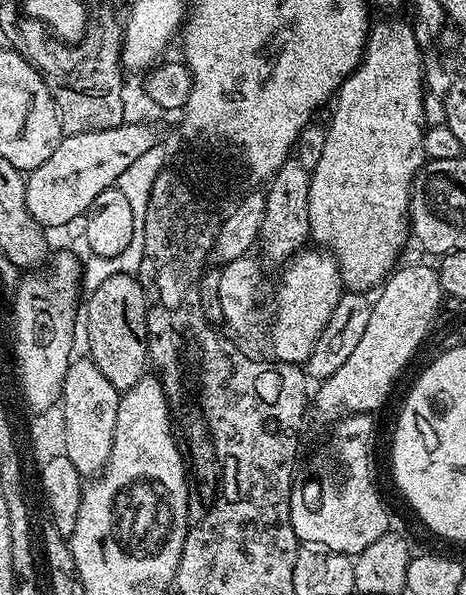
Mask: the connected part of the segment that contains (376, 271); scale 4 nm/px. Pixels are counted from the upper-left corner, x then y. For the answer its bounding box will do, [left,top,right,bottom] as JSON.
[309,18,425,293]

